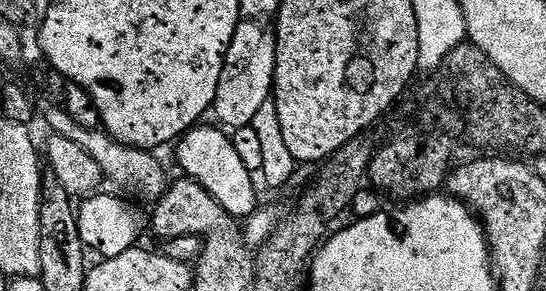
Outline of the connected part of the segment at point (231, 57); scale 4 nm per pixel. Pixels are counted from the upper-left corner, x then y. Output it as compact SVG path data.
M242 21L235 29L235 37L231 37L231 45L223 61L223 73L219 73L219 89L211 108L222 128L250 126L255 113L259 113L264 103L270 102L277 60L277 36L265 27L268 26L261 21Z

